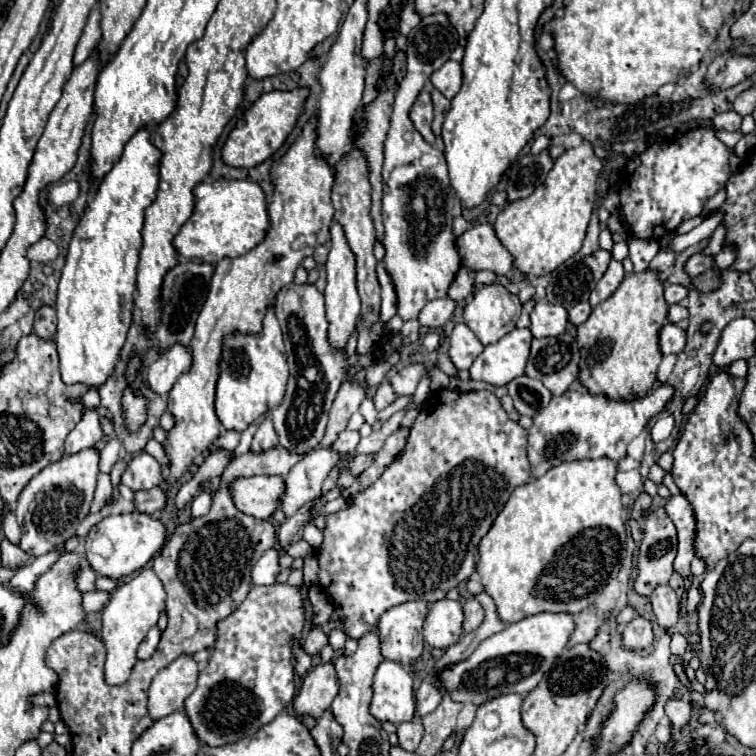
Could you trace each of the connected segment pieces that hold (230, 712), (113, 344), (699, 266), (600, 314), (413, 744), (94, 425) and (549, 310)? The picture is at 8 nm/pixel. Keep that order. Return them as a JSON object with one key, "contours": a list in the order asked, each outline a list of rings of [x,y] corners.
{"contours":[[[[272,584],[272,586],[254,586],[248,592],[248,598],[228,616],[224,622],[218,622],[218,636],[210,650],[208,666],[198,676],[196,690],[186,698],[184,712],[192,722],[194,734],[200,742],[208,746],[226,746],[246,738],[272,722],[276,714],[286,710],[294,698],[294,656],[290,650],[292,640],[300,638],[304,626],[304,598],[296,586],[290,584]]],[[[140,128],[124,146],[120,160],[102,178],[96,196],[86,206],[74,230],[56,300],[56,346],[66,384],[84,382],[98,388],[114,372],[132,322],[132,294],[136,290],[144,210],[156,200],[160,158],[162,152],[152,144],[150,130]]],[[[694,254],[694,256],[690,256],[688,260],[686,260],[686,264],[684,264],[684,270],[686,270],[686,274],[688,276],[698,276],[698,274],[702,274],[702,272],[706,272],[706,270],[710,270],[710,266],[712,266],[712,258],[710,256],[704,256],[704,254]]],[[[656,272],[628,274],[618,290],[598,304],[590,318],[578,326],[580,374],[578,380],[590,394],[604,394],[612,400],[632,402],[642,398],[656,382],[656,368],[662,360],[658,332],[668,322],[664,286]]],[[[414,718],[412,722],[404,722],[398,726],[396,730],[398,734],[398,744],[408,750],[408,752],[414,752],[420,744],[420,738],[424,734],[424,728],[422,728],[422,720],[420,718]]],[[[86,408],[82,420],[66,438],[66,454],[76,454],[84,448],[90,448],[100,442],[100,438],[104,438],[104,432],[100,428],[100,414],[96,408]]],[[[538,302],[530,312],[530,330],[534,338],[560,336],[568,324],[568,312],[564,306],[554,306],[550,302]]]]}

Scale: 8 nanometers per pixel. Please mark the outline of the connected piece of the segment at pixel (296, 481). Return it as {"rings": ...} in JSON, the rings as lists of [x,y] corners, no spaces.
{"rings":[[[318,448],[304,456],[284,478],[284,494],[280,496],[280,510],[286,516],[296,514],[304,504],[314,500],[328,472],[336,466],[340,454],[330,448]]]}

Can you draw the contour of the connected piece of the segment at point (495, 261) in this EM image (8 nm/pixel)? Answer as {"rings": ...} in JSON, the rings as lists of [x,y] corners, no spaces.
{"rings":[[[476,224],[456,240],[462,264],[472,270],[492,270],[498,276],[512,270],[512,254],[500,244],[492,224]]]}

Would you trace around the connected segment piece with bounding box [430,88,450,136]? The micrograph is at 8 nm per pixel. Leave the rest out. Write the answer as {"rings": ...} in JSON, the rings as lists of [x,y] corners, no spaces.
{"rings":[[[436,88],[430,92],[432,94],[432,100],[434,100],[434,120],[432,120],[432,132],[434,136],[440,136],[440,128],[442,128],[442,122],[444,122],[444,114],[448,112],[450,108],[450,100],[444,98]]]}

